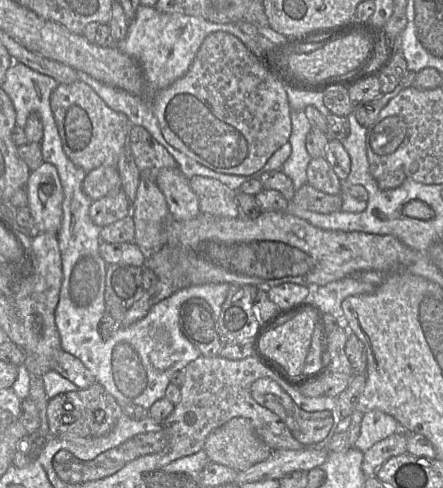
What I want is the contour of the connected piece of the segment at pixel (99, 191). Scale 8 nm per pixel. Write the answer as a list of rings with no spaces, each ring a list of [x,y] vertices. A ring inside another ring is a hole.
[[[100,166],[88,172],[82,182],[83,192],[93,201],[122,190],[117,167]]]

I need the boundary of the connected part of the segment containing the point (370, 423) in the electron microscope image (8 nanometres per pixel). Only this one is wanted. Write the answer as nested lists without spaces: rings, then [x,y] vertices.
[[[371,410],[363,416],[360,435],[355,442],[355,448],[365,452],[377,442],[399,430],[399,423],[395,418],[382,411]]]

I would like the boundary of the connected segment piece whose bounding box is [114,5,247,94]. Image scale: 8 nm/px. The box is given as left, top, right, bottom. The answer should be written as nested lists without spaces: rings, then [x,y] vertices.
[[[140,5],[134,19],[129,22],[126,37],[120,42],[114,43],[114,46],[138,62],[142,68],[144,77],[149,84],[149,91],[151,94],[154,94],[155,92],[159,92],[169,87],[176,80],[184,76],[195,59],[204,39],[211,33],[219,31],[232,34],[243,40],[247,35],[241,30],[238,23],[213,23],[196,16],[188,16],[179,13],[160,13],[155,9],[155,7]]]

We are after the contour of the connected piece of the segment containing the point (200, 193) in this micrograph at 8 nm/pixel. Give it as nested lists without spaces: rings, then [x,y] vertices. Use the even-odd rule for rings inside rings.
[[[203,176],[189,179],[192,191],[198,198],[201,213],[221,218],[238,218],[240,216],[235,191],[219,180]]]

